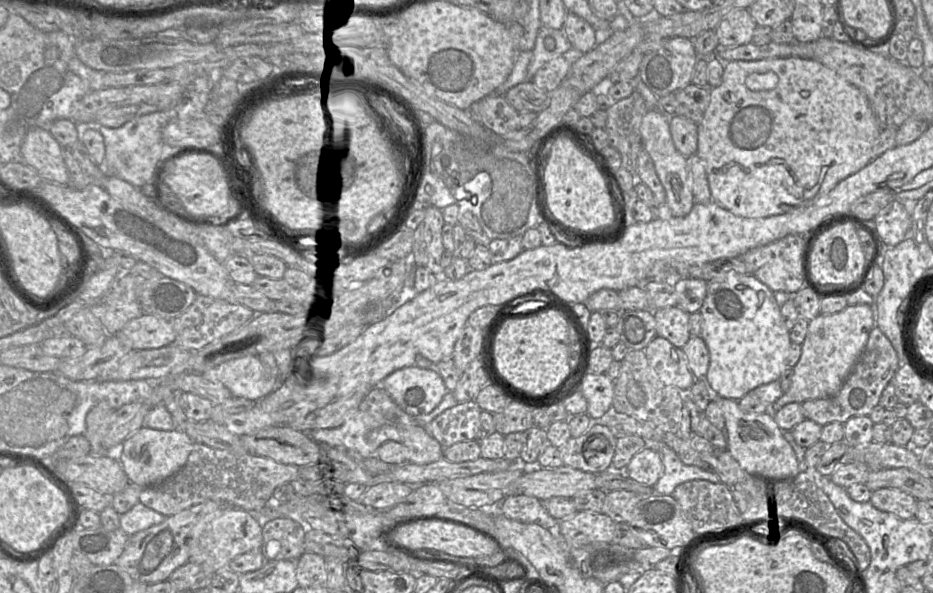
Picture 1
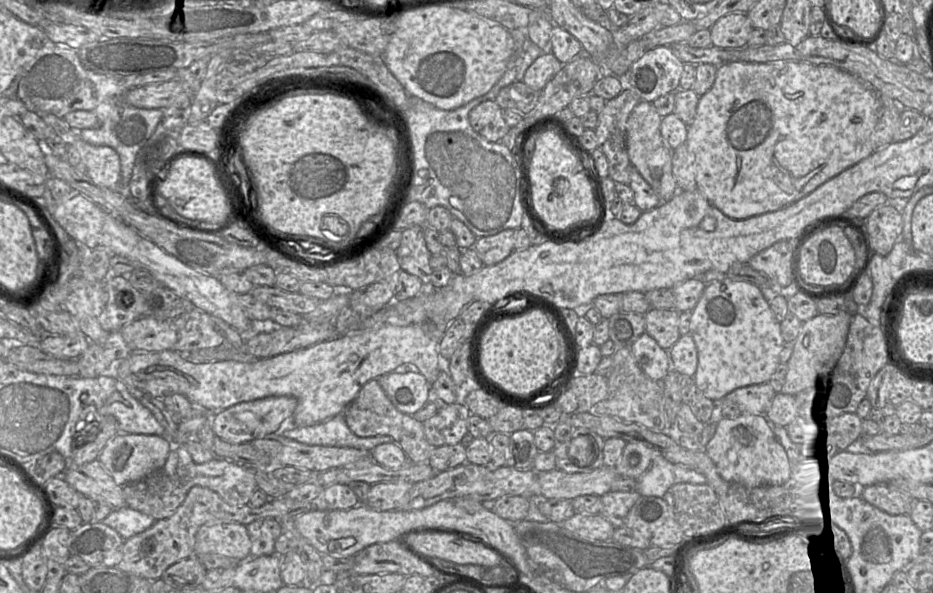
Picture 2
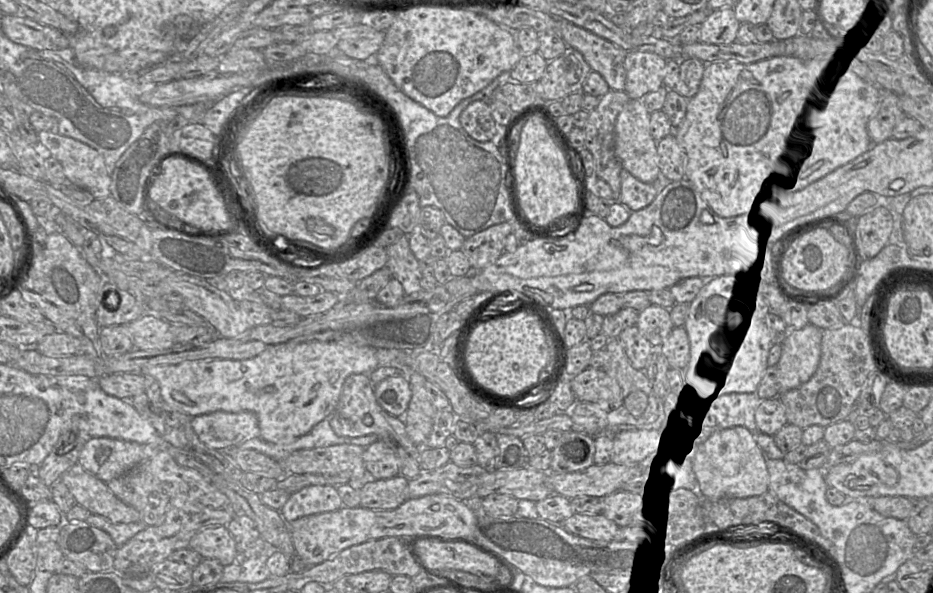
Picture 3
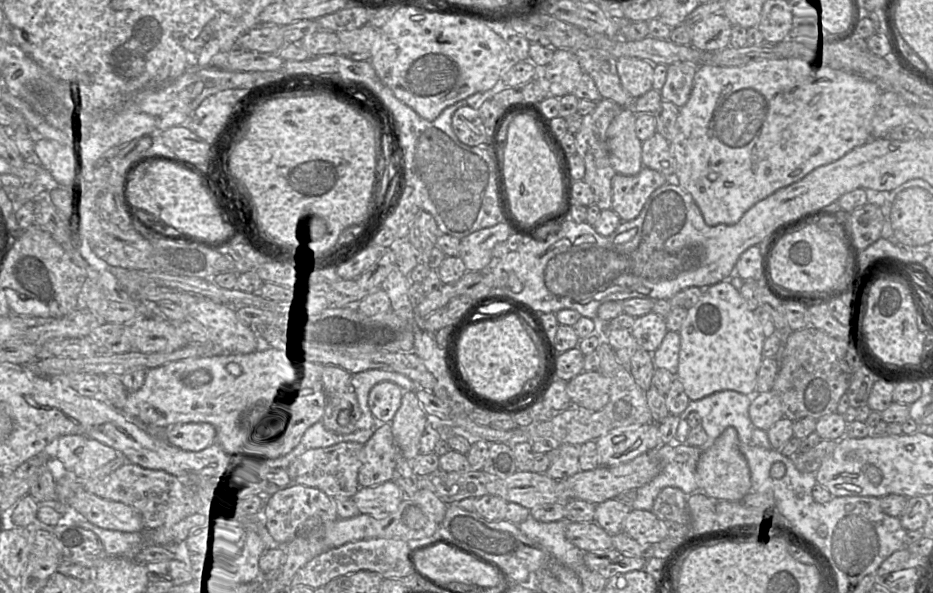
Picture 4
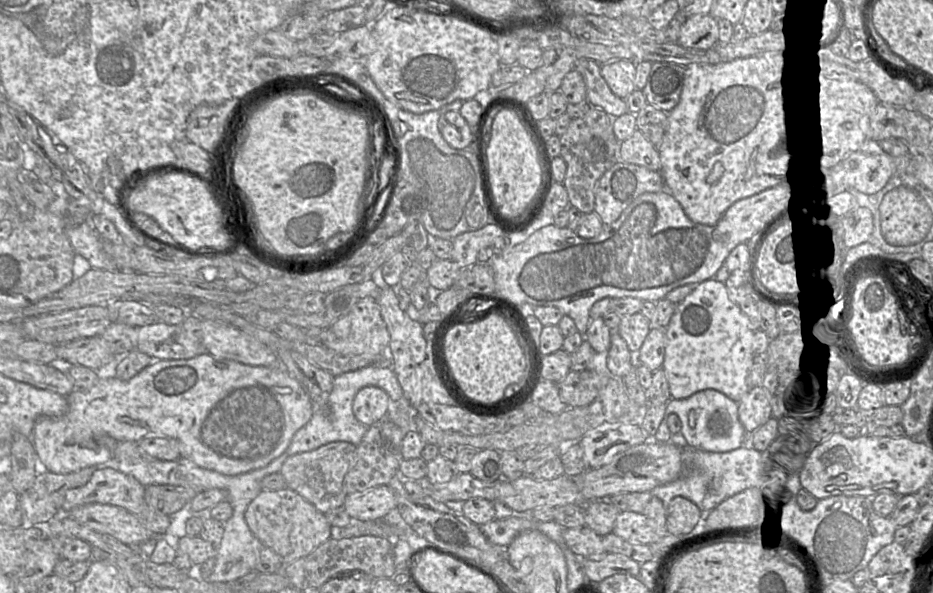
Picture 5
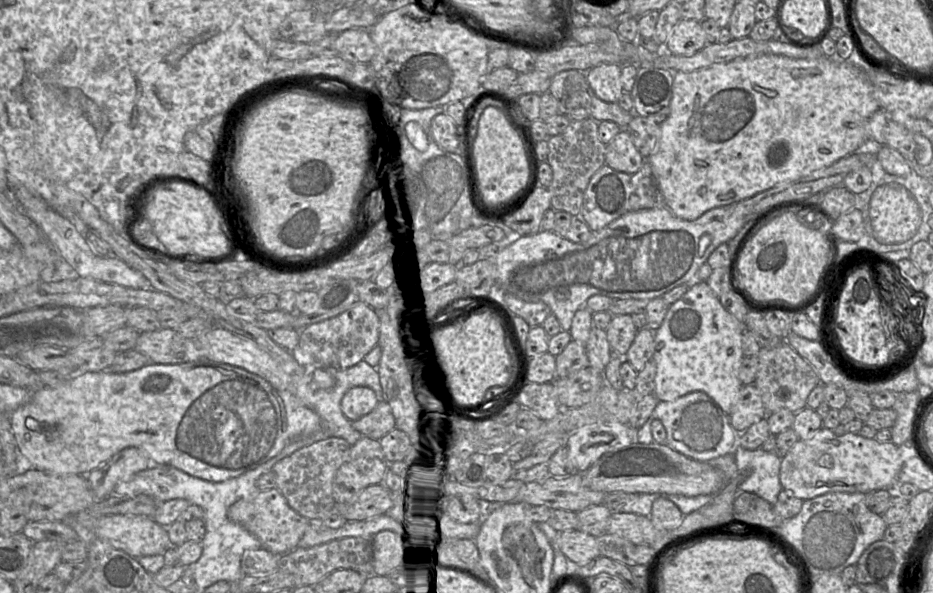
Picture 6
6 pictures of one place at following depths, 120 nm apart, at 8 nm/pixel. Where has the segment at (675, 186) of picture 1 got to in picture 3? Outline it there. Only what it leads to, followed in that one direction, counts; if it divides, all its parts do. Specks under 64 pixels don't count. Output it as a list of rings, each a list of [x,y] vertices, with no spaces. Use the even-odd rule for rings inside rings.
[[[630,100],[618,114],[614,128],[615,154],[622,168],[643,183],[653,183],[660,177],[657,141],[650,133],[650,113],[641,100]]]

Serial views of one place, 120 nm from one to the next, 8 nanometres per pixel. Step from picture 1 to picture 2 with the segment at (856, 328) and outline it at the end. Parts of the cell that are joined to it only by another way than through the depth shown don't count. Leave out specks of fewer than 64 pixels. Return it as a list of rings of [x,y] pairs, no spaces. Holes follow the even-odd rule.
[[[846,311],[835,315],[817,314],[802,324],[800,333],[793,342],[793,352],[787,363],[781,394],[797,396],[807,393],[827,379],[845,348],[851,320],[852,314]]]

